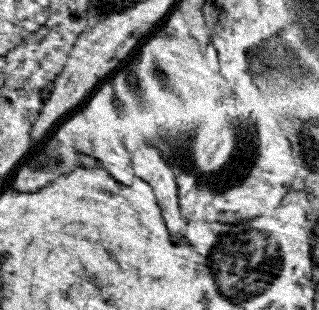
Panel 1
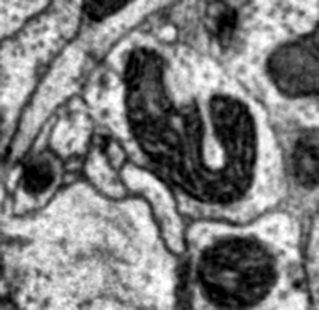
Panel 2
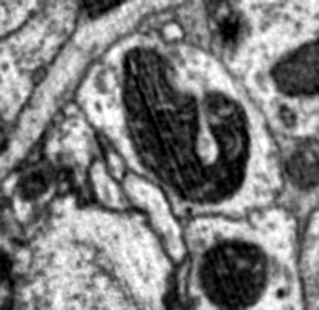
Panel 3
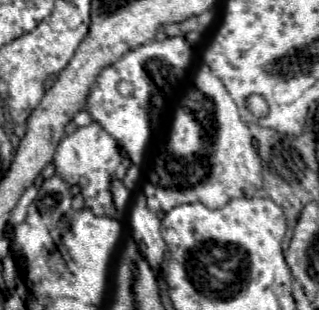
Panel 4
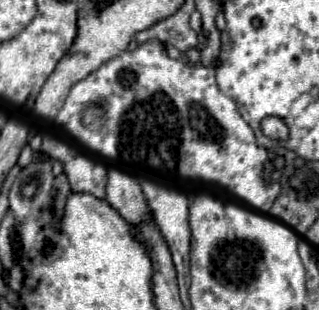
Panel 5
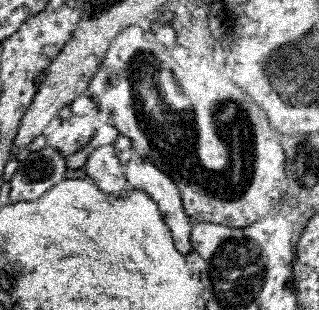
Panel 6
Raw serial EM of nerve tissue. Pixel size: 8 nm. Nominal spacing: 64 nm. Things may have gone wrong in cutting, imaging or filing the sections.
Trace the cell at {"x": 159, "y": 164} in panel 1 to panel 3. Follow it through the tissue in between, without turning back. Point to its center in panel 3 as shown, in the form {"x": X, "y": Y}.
{"x": 144, "y": 194}

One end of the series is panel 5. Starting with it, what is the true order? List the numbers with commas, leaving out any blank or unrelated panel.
5, 4, 3, 2, 6, 1

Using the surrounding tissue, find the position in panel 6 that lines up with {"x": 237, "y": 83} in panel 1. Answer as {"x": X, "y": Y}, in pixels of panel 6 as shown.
{"x": 249, "y": 88}

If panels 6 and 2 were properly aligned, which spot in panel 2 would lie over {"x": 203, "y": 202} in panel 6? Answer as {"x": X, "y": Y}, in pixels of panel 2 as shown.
{"x": 203, "y": 203}

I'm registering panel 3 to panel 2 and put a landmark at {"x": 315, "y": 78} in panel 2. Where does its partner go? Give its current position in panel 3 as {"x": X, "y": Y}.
{"x": 314, "y": 85}

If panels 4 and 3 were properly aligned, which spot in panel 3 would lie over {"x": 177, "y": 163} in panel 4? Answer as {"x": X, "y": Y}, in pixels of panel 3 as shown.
{"x": 201, "y": 172}

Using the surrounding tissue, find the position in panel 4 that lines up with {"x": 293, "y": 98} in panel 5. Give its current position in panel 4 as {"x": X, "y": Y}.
{"x": 277, "y": 76}

